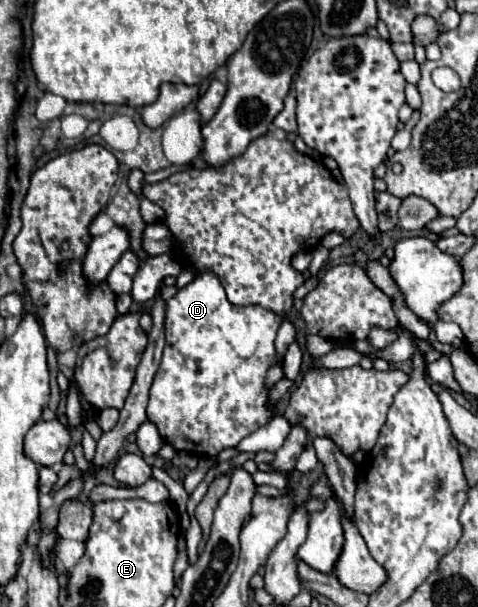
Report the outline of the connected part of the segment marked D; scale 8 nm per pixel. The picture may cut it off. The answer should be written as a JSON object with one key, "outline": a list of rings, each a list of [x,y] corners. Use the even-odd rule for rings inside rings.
{"outline":[[[200,273],[192,283],[182,287],[172,299],[166,301],[166,347],[160,367],[154,375],[148,401],[148,421],[152,421],[160,437],[176,451],[190,455],[214,457],[226,447],[236,447],[244,437],[268,425],[274,417],[276,405],[268,403],[270,389],[266,387],[266,373],[276,363],[274,339],[282,317],[260,305],[234,307],[214,277],[214,273]]]}

